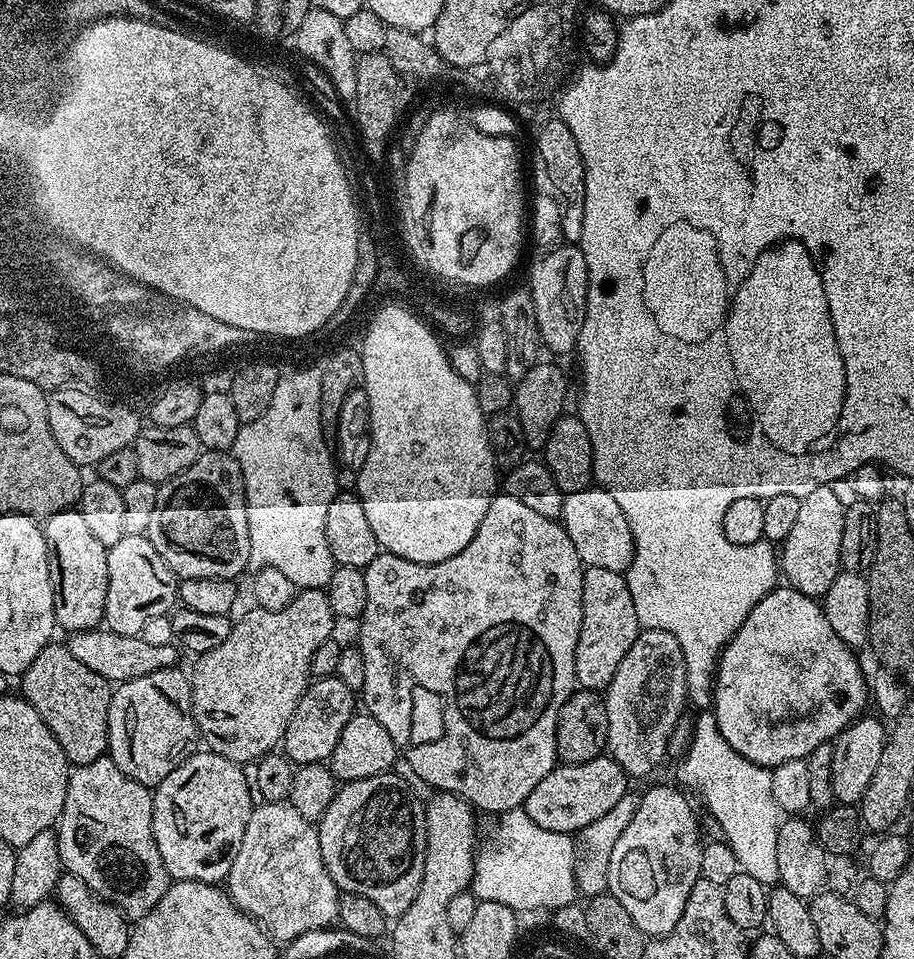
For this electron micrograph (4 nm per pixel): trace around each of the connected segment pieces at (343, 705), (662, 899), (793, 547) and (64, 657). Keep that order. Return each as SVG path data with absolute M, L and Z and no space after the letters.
M336 675L313 679L298 702L288 729L284 731L283 755L296 766L327 762L334 746L338 746L342 730L346 730L346 722L350 722L354 714L355 708L352 707L355 704L358 704L357 697L348 689L346 682L339 680Z
M656 784L646 789L644 797L637 799L634 818L610 850L608 892L626 906L634 926L648 938L670 934L678 926L678 918L686 910L686 898L690 898L694 882L701 879L700 824L692 813L689 797L676 788Z
M827 484L826 486L818 486L818 490L800 497L795 525L790 530L790 534L786 534L786 538L778 548L778 568L783 579L784 576L788 579L785 580L787 587L813 598L823 598L826 590L830 590L836 575L842 570L840 551L842 550L842 522L844 521L846 504L845 501L840 501L840 496L835 492L836 490L833 485Z
M56 643L47 644L24 671L22 695L38 710L50 734L58 738L69 765L89 764L108 751L108 715L114 688L102 674L82 666L63 643Z

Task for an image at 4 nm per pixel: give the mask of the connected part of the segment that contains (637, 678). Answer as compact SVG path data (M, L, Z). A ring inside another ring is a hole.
M643 629L634 646L626 650L626 658L618 662L618 670L614 670L614 678L603 693L603 698L608 723L607 755L618 762L618 766L622 766L622 770L630 778L650 775L663 762L664 755L669 754L669 740L681 723L680 715L684 712L684 704L686 708L689 703L686 662L682 658L682 646L678 646L678 638L674 638L674 634L666 630Z

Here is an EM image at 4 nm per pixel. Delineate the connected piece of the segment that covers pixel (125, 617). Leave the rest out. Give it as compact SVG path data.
M147 535L126 536L108 549L108 585L104 624L107 631L123 636L138 636L149 618L167 616L178 604L178 577L154 550Z

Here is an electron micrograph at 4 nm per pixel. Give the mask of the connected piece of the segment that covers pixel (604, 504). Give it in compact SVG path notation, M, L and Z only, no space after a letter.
M590 486L586 490L567 493L559 519L566 534L570 534L570 542L574 542L574 550L578 550L581 564L589 568L627 573L634 558L630 522L626 522L626 514L622 514L618 502L614 502L604 488Z

